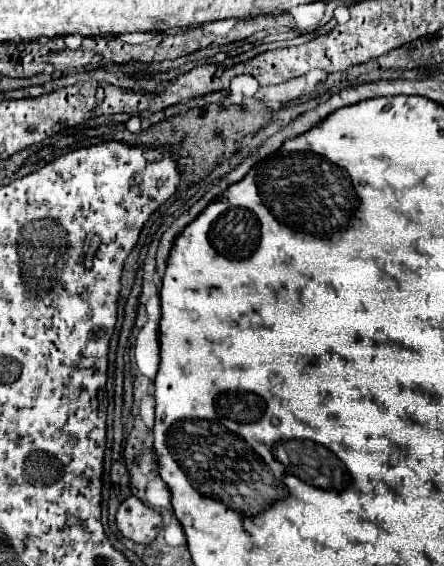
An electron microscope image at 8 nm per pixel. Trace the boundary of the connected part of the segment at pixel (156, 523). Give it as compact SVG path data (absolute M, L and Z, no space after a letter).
M132 495L118 507L116 525L126 539L148 545L162 527L162 515Z

